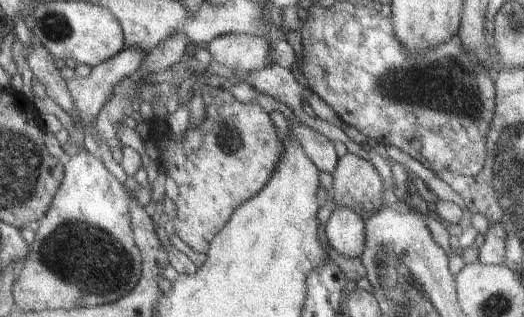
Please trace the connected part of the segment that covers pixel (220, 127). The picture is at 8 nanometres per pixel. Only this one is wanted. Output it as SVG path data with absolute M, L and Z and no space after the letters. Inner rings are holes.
M206 85L203 87L206 110L210 118L201 127L191 126L182 140L168 134L158 142L161 151L162 166L168 170L168 176L174 176L180 184L181 193L176 200L176 216L172 217L176 233L194 250L208 254L216 236L227 227L232 216L249 200L255 198L271 182L278 171L278 164L286 154L285 141L274 125L270 113L257 103L245 103L238 100L231 90Z

